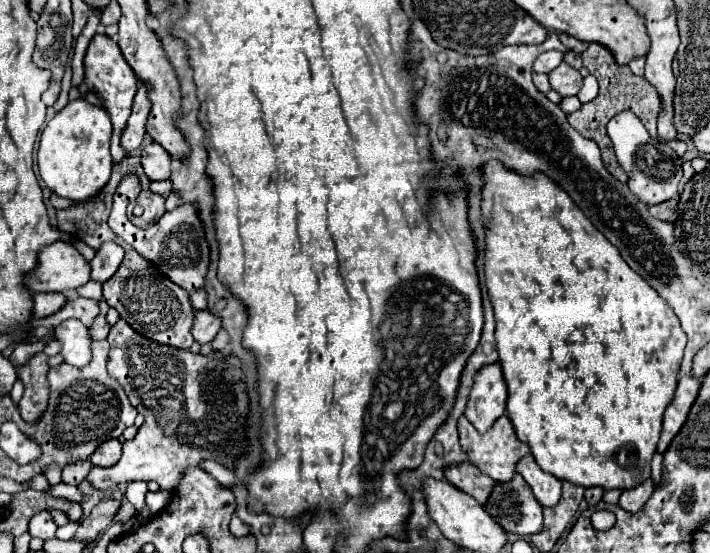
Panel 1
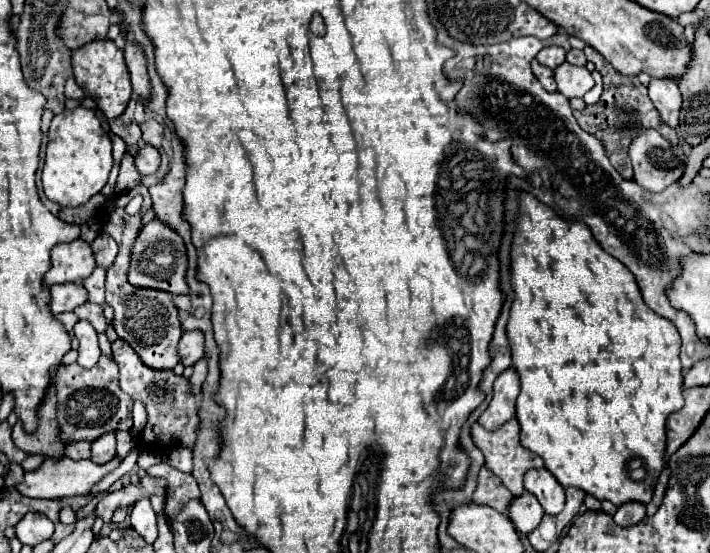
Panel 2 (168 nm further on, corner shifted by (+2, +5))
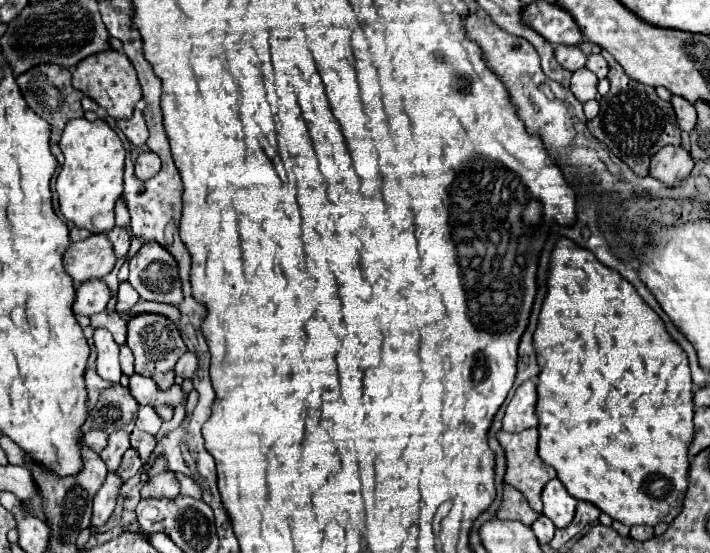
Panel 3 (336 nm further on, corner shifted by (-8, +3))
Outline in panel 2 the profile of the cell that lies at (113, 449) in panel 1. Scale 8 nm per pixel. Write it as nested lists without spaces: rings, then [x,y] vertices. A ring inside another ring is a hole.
[[[114,432],[104,434],[102,438],[92,442],[92,460],[96,464],[106,464],[116,456],[116,438]]]

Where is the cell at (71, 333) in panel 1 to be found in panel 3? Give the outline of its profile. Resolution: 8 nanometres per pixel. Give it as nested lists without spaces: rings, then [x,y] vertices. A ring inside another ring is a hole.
[[[98,328],[94,332],[94,344],[96,344],[96,352],[98,352],[98,360],[96,360],[96,370],[98,374],[112,382],[118,384],[122,378],[122,370],[120,370],[120,358],[118,358],[118,344],[114,342],[112,334],[104,328]]]

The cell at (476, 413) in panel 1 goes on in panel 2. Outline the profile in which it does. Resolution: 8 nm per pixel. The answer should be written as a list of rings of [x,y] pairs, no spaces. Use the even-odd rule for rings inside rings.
[[[512,368],[498,374],[498,378],[494,380],[492,400],[478,418],[478,424],[486,430],[496,430],[506,420],[514,418],[514,402],[518,392],[520,392],[520,382],[518,382],[518,374],[514,374]]]

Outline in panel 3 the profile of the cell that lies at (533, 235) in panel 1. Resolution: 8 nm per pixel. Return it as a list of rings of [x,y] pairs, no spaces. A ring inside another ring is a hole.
[[[560,238],[554,254],[552,254],[552,266],[548,274],[548,294],[542,304],[540,312],[540,322],[534,334],[534,344],[538,350],[538,364],[542,368],[540,372],[540,382],[538,382],[538,430],[540,430],[540,444],[538,444],[538,456],[542,458],[544,464],[552,466],[558,472],[558,480],[564,484],[570,496],[576,500],[586,500],[598,506],[604,514],[608,514],[612,520],[618,520],[626,526],[656,526],[658,522],[670,524],[684,502],[686,490],[688,490],[688,446],[694,438],[694,402],[692,402],[692,378],[690,378],[690,368],[688,368],[688,358],[686,352],[670,340],[664,322],[660,316],[644,304],[644,300],[636,294],[630,282],[622,280],[622,276],[606,266],[602,266],[596,256],[584,248],[578,248],[572,240]]]

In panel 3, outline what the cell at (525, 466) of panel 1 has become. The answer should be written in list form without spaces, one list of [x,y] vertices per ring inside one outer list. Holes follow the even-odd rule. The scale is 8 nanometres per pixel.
[[[558,478],[546,484],[542,492],[542,502],[544,502],[542,514],[548,516],[556,528],[566,528],[572,522],[578,500],[566,492],[566,488]]]

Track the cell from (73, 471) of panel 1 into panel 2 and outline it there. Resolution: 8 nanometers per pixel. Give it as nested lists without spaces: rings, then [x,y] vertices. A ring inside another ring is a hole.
[[[74,442],[74,444],[66,444],[66,456],[72,460],[84,460],[90,458],[90,442]]]

